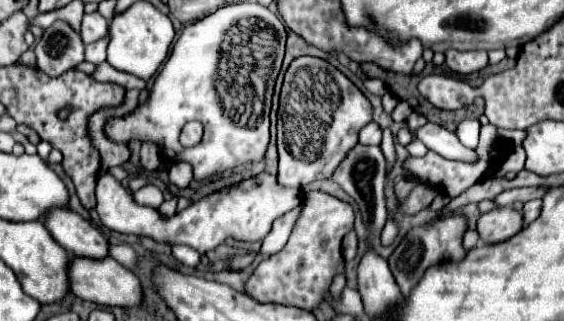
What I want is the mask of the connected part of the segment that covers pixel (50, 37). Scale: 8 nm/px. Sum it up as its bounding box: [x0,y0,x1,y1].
[35,21,83,77]

